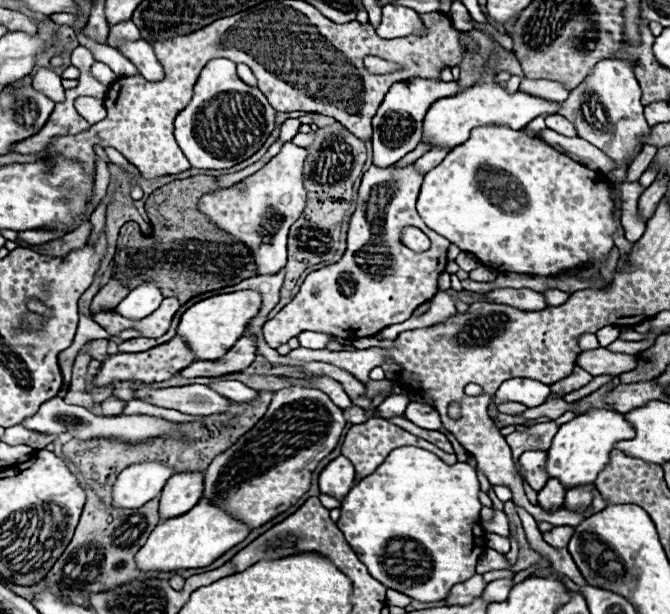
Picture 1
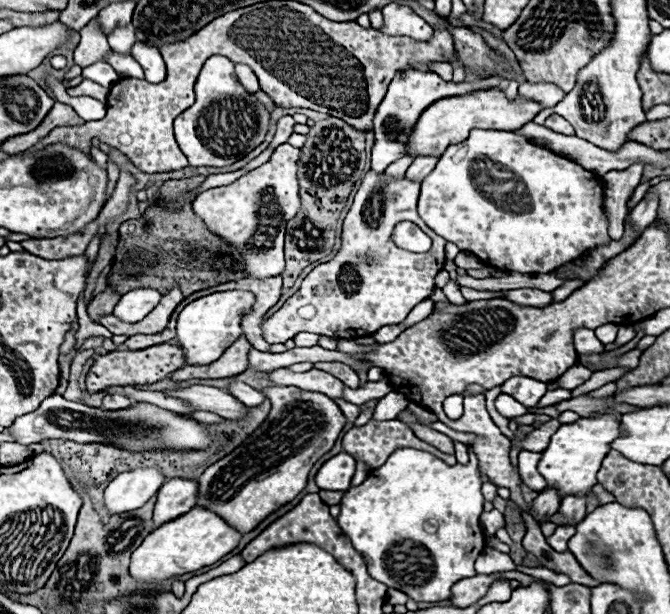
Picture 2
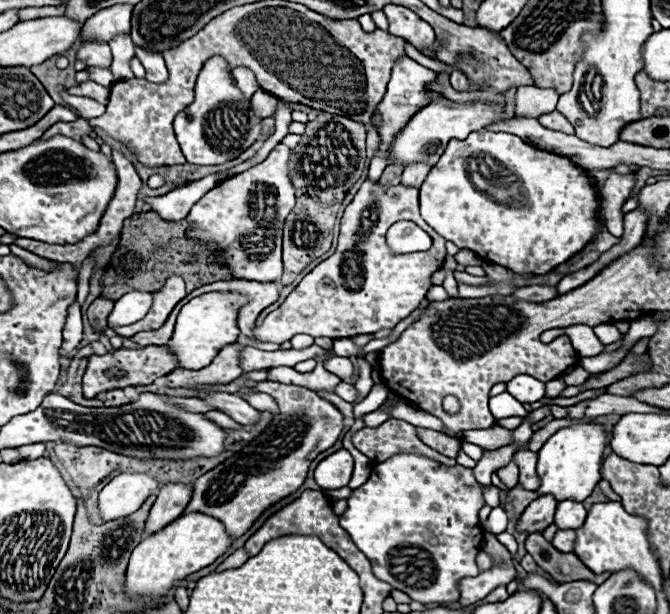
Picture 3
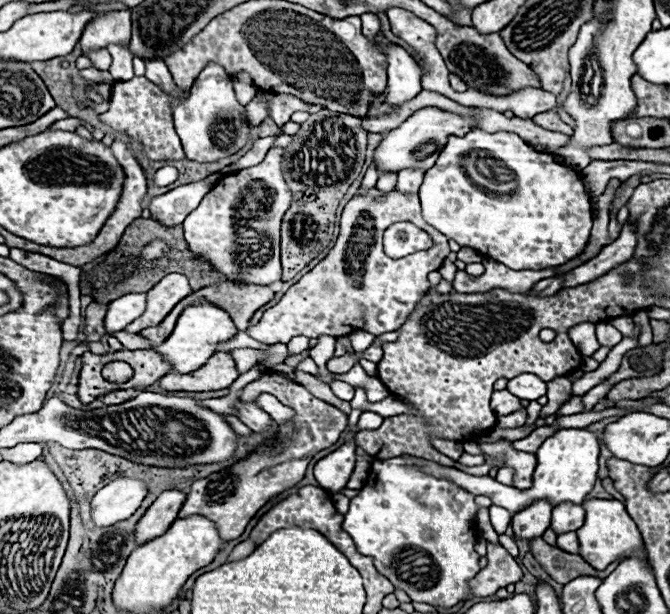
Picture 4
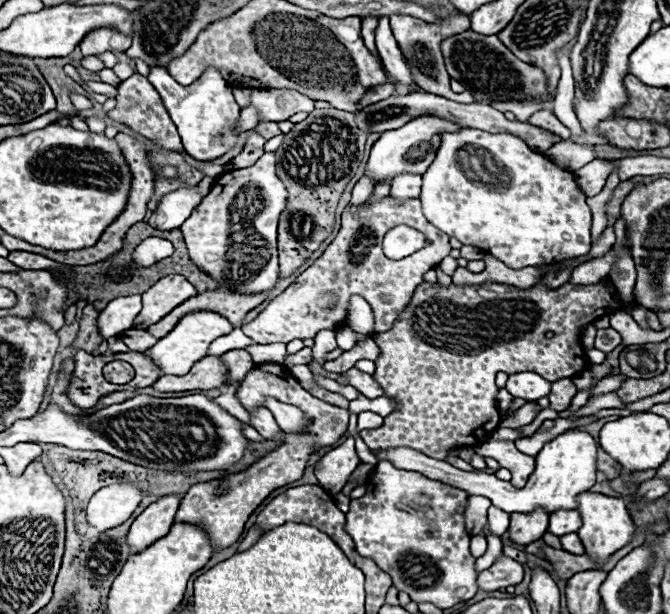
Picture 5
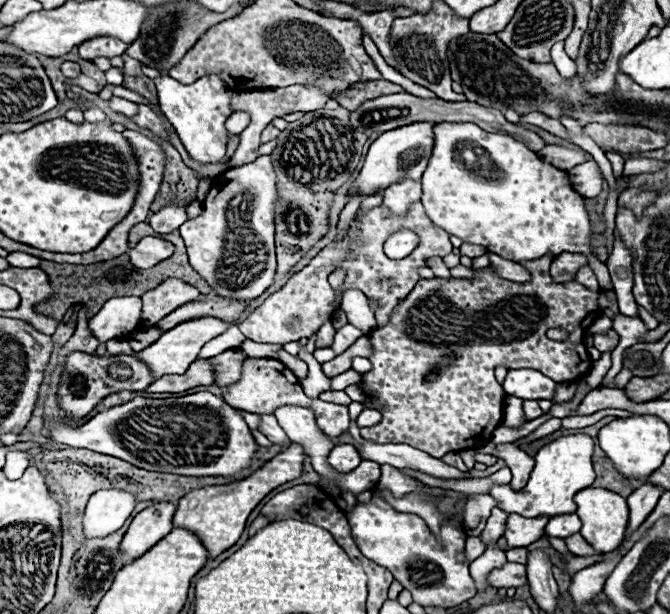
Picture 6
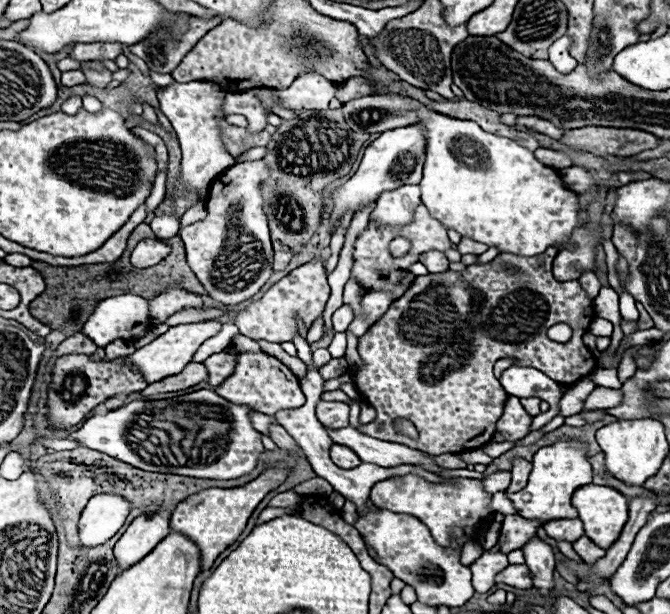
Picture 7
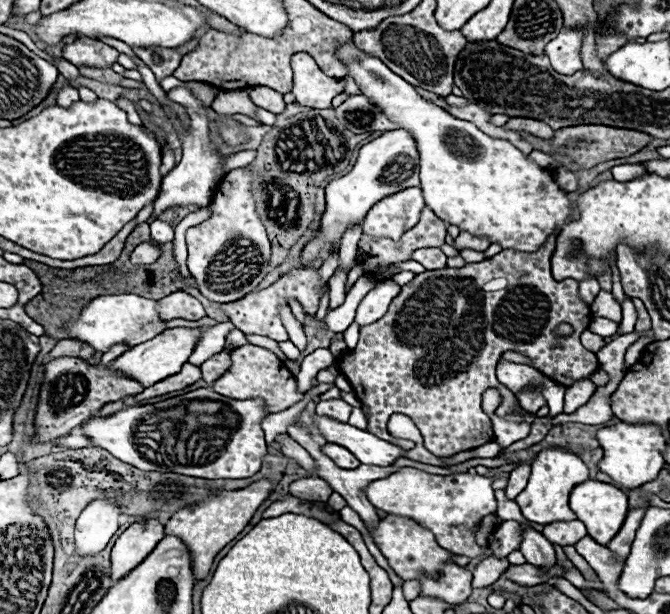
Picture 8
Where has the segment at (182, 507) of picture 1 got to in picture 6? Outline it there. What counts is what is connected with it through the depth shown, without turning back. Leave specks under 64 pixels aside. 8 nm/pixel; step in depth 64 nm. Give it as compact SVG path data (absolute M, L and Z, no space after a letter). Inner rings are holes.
M158 502L146 510L142 510L132 520L128 532L124 534L122 546L120 546L126 562L130 562L130 560L138 558L140 554L144 554L146 550L150 550L150 546L154 546L154 542L162 540L172 530L174 512L176 512L174 502Z

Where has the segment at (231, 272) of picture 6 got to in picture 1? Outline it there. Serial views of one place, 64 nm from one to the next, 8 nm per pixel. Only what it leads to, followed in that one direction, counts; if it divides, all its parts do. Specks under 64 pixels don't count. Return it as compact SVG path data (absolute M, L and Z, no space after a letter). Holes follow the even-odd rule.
M288 142L264 168L244 180L244 190L226 188L202 196L198 204L200 210L206 212L206 216L210 216L218 228L226 230L248 246L248 250L254 254L254 262L260 274L276 274L286 266L288 230L302 216L308 202L302 178L306 156L306 148Z

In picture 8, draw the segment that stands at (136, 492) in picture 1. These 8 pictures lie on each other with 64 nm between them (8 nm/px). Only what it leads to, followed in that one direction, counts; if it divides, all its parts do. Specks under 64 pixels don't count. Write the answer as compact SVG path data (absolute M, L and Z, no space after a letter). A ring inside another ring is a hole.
M114 498L90 502L76 520L76 554L98 554L120 528L122 508Z

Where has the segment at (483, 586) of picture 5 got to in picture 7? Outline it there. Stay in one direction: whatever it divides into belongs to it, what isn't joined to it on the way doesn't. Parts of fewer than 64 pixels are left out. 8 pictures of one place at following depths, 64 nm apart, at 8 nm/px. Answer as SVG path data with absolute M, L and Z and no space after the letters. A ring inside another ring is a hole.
M510 564L502 572L498 572L494 580L496 580L496 584L502 582L502 584L508 584L514 588L532 588L530 570L526 564Z

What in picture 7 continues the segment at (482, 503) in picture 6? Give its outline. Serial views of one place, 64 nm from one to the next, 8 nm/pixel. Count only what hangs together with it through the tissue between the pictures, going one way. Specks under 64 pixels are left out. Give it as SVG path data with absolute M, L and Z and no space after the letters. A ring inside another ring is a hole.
M496 492L495 494L492 494L492 500L490 500L490 512L502 512L504 516L508 516L508 514L514 514L510 500L506 500L502 492Z

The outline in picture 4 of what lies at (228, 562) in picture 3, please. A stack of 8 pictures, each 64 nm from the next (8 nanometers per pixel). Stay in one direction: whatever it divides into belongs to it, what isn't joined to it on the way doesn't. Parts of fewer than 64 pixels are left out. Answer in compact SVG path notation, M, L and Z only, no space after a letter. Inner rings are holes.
M246 540L246 542L238 544L238 546L232 550L232 554L228 556L228 560L226 560L226 562L236 562L236 560L242 560L242 558L250 556L250 554L252 554L252 550L254 550L254 544L252 544L250 540Z

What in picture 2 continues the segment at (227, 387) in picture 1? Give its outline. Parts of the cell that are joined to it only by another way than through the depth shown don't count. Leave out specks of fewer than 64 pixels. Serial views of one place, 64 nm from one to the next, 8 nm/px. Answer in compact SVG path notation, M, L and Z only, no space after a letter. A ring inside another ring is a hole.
M232 382L228 388L226 388L228 394L232 394L238 402L242 402L244 406L258 406L258 402L264 402L264 396L262 392L250 388L248 384L244 382Z

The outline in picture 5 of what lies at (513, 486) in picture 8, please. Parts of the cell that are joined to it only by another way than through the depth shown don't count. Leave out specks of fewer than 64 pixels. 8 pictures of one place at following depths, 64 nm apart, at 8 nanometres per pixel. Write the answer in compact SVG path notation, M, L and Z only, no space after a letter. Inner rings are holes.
M486 440L476 446L476 452L494 458L502 468L508 468L512 472L512 486L526 486L530 474L534 472L534 456L520 452L510 440Z

